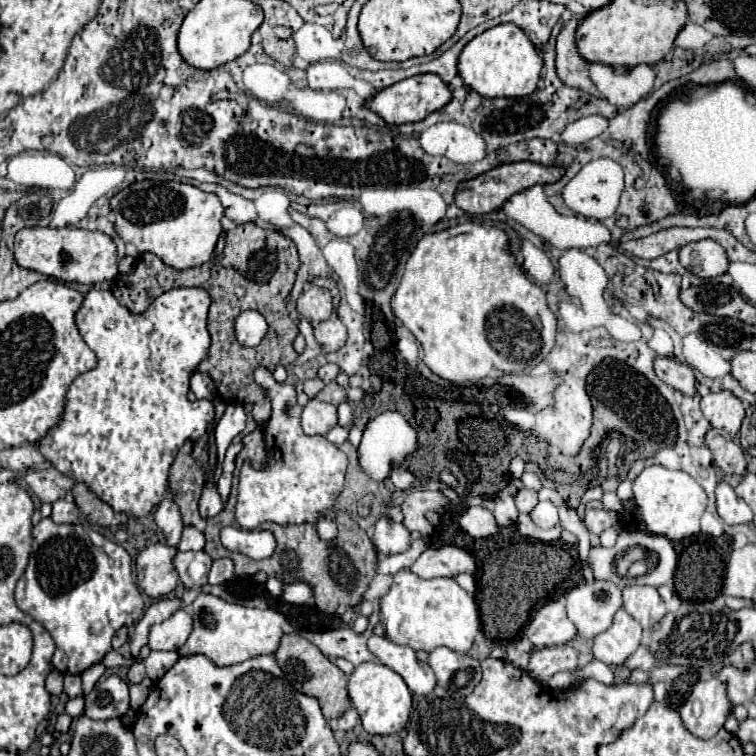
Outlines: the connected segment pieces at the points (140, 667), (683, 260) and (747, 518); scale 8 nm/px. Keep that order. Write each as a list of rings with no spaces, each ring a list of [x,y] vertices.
[[[136,658],[134,660],[134,664],[130,666],[130,670],[128,670],[128,680],[132,682],[132,684],[136,684],[136,682],[142,682],[142,678],[146,676],[146,668],[144,668],[144,660],[140,660],[140,658]]]
[[[698,240],[690,242],[680,248],[678,252],[680,264],[700,276],[700,278],[714,278],[722,276],[728,268],[728,258],[724,256],[724,248],[716,244],[716,240]]]
[[[726,482],[716,486],[716,506],[718,514],[726,524],[748,524],[752,522],[752,510],[748,504],[734,492],[734,488]]]

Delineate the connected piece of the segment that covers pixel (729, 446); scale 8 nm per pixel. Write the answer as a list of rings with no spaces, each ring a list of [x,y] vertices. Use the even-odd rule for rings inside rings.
[[[710,430],[708,436],[706,436],[706,446],[714,454],[714,462],[722,468],[722,472],[738,474],[738,476],[746,476],[748,474],[746,472],[744,452],[736,442],[726,440],[716,430]]]

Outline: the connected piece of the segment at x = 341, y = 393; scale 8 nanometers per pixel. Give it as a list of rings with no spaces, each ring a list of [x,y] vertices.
[[[328,382],[324,386],[324,390],[320,390],[320,394],[316,398],[322,400],[322,402],[330,402],[330,404],[338,406],[338,404],[342,404],[346,400],[346,388],[338,386],[336,382]]]

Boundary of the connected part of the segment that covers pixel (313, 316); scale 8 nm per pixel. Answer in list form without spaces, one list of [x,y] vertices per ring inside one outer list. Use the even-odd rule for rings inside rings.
[[[312,282],[304,285],[302,296],[298,298],[298,312],[312,324],[328,320],[334,310],[332,294],[326,288],[320,288]]]

